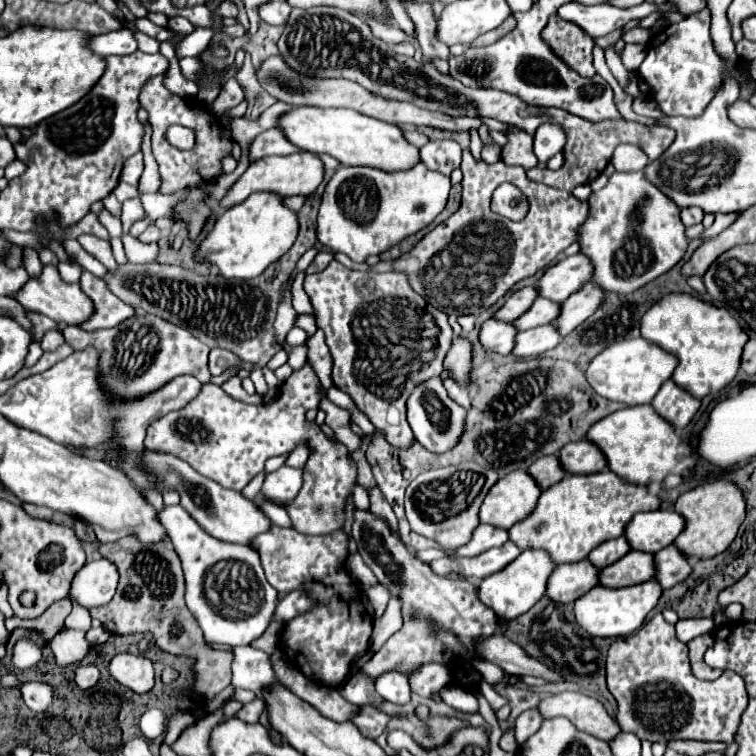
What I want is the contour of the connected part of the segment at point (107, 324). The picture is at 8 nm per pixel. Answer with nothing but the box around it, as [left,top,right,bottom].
[81,272,135,330]

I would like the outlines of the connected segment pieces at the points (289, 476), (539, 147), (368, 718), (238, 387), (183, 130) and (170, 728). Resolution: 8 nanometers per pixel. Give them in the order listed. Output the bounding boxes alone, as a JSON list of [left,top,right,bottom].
[[263,466,303,504],[535,124,565,162],[353,706,391,740],[221,376,263,404],[165,124,195,150],[163,712,196,742]]

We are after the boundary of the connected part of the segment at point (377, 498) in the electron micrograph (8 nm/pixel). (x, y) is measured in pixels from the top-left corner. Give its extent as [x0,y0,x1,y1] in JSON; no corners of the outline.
[369,488,397,536]

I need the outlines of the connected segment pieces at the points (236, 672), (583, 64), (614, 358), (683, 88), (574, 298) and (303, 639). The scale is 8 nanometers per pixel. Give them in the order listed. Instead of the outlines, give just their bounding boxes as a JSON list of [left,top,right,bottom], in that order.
[[233,646,279,704],[543,14,595,76],[587,338,677,404],[639,8,727,116],[557,282,605,336],[253,526,371,686]]

